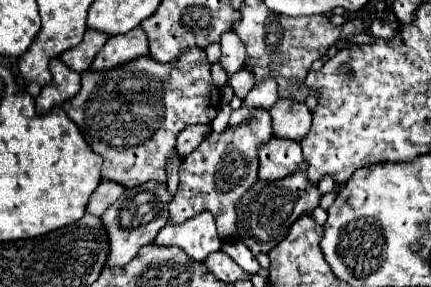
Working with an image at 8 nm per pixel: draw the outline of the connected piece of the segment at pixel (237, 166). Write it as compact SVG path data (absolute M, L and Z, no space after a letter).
M256 110L252 118L240 126L230 126L222 134L212 132L180 166L180 186L170 202L172 224L182 224L200 212L210 212L216 218L218 234L224 242L238 238L238 202L258 182L258 148L270 142L272 122L266 110Z

